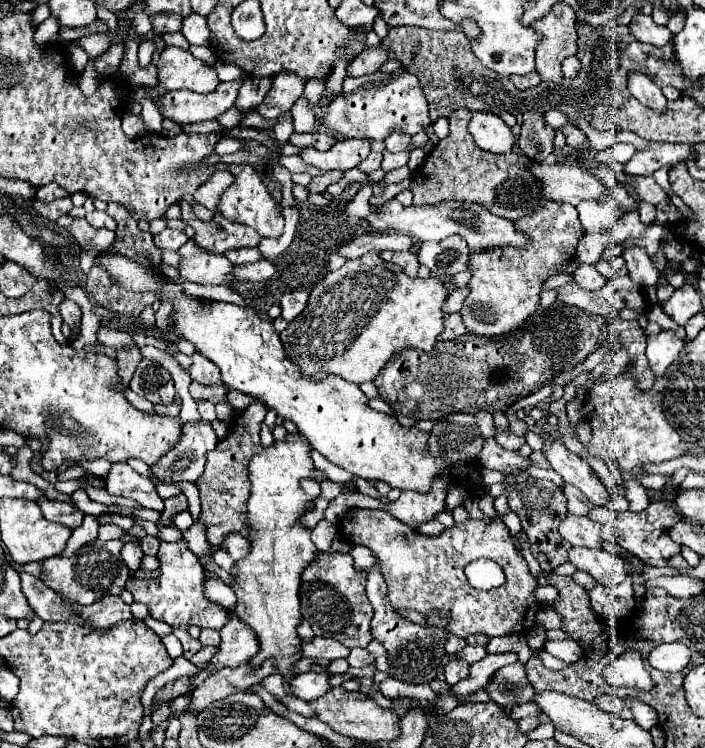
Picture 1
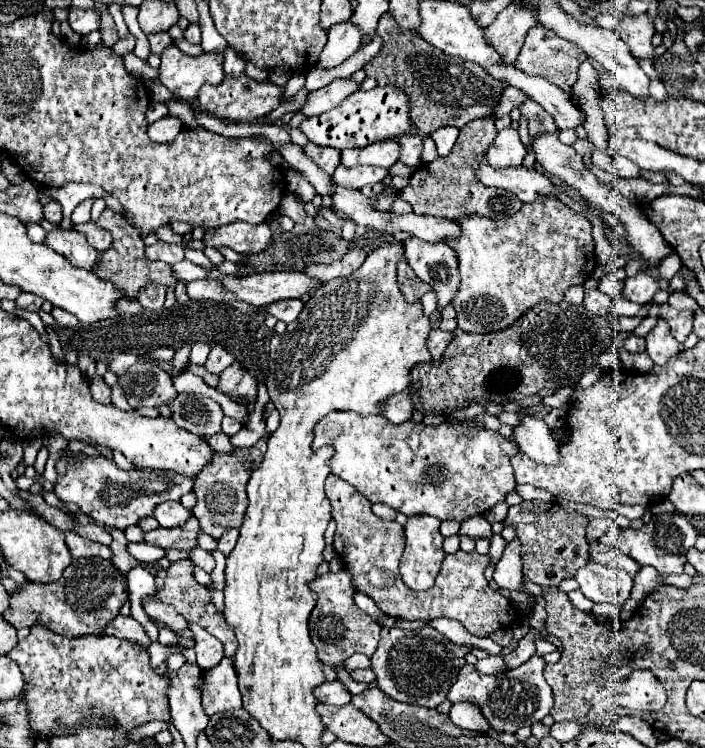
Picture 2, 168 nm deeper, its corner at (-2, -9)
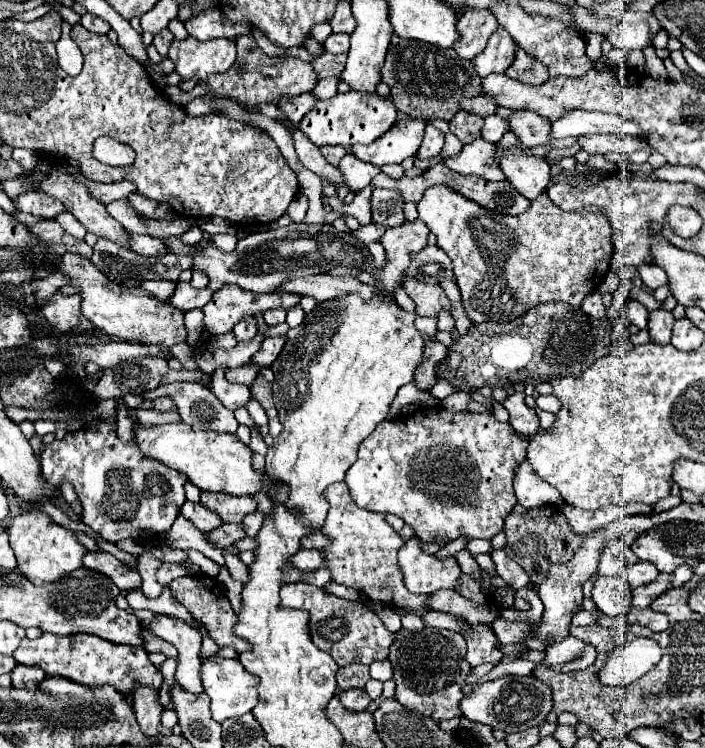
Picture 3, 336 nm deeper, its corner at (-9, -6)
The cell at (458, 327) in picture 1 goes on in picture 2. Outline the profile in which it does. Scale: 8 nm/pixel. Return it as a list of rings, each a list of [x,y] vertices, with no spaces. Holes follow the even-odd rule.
[[[436,328],[436,330],[430,332],[430,352],[432,352],[434,360],[440,360],[440,358],[442,358],[444,350],[448,348],[448,342],[452,340],[452,334],[454,334],[454,332],[440,330],[440,328]]]

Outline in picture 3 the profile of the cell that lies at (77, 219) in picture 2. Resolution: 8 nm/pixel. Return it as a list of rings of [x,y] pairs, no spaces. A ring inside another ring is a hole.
[[[127,179],[117,181],[117,183],[109,183],[109,185],[99,185],[99,183],[91,181],[91,189],[93,189],[93,195],[97,199],[101,199],[103,203],[109,203],[109,201],[115,201],[115,199],[123,199],[129,193],[137,191],[137,187]]]

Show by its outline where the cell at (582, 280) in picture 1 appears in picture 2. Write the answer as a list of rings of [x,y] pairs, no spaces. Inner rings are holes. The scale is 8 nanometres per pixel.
[[[590,288],[584,292],[584,308],[596,316],[606,316],[614,310],[614,304],[608,294],[600,292],[598,288]]]

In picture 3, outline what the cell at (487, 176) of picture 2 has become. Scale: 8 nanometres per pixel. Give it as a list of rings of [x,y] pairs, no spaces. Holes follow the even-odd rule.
[[[475,139],[467,145],[463,145],[463,149],[457,155],[451,155],[451,157],[437,155],[431,159],[419,159],[417,155],[413,155],[413,163],[415,163],[415,167],[419,167],[423,171],[427,171],[429,167],[433,167],[437,163],[447,163],[447,167],[451,167],[459,175],[479,175],[487,181],[503,181],[505,175],[503,175],[501,167],[495,163],[493,153],[495,153],[493,143]]]

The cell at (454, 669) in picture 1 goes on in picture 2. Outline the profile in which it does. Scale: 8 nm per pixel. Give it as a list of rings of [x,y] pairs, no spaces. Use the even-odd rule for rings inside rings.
[[[538,638],[534,642],[534,646],[536,646],[536,654],[528,662],[524,662],[520,668],[508,670],[498,676],[480,674],[472,664],[464,664],[458,672],[456,682],[452,684],[452,688],[448,692],[448,700],[478,704],[482,714],[486,716],[486,720],[492,724],[492,728],[504,730],[504,732],[516,732],[522,726],[530,726],[530,724],[542,720],[552,708],[552,690],[546,684],[544,674],[542,674],[542,670],[546,666],[542,656],[548,652],[554,652],[556,646],[544,638]]]

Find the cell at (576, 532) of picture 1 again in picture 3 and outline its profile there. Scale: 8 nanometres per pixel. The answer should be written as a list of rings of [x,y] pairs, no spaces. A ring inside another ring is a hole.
[[[643,561],[627,569],[627,579],[629,579],[631,587],[649,585],[657,579],[657,575],[659,575],[659,571],[655,571],[655,567],[651,563],[643,563]]]

